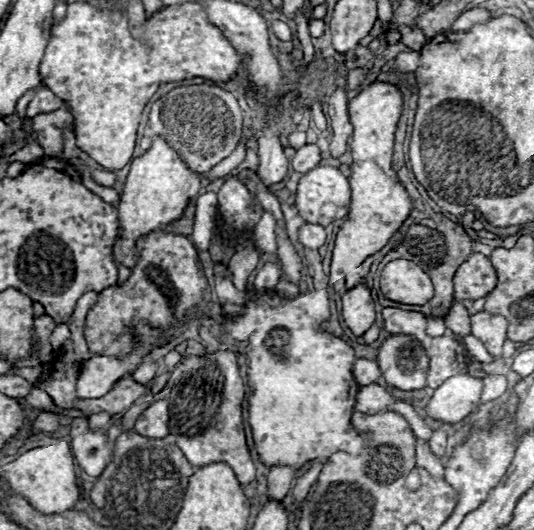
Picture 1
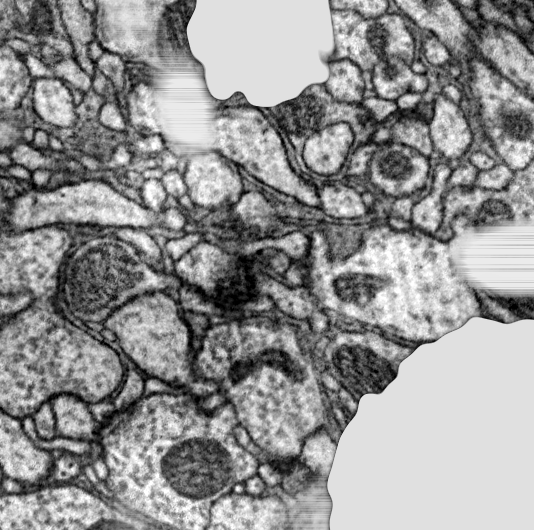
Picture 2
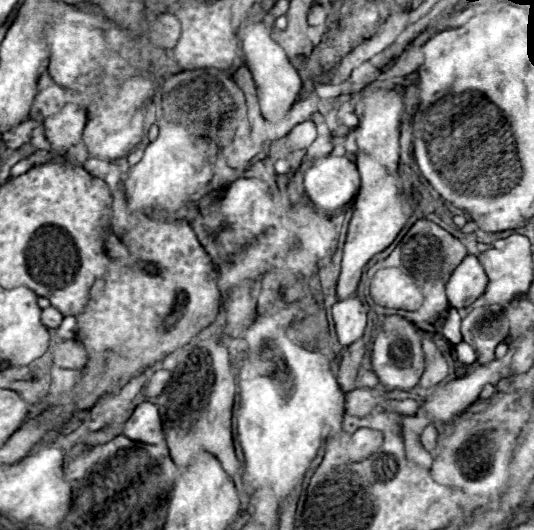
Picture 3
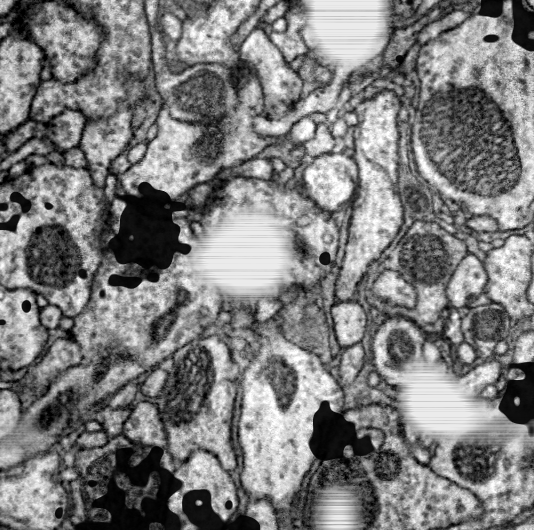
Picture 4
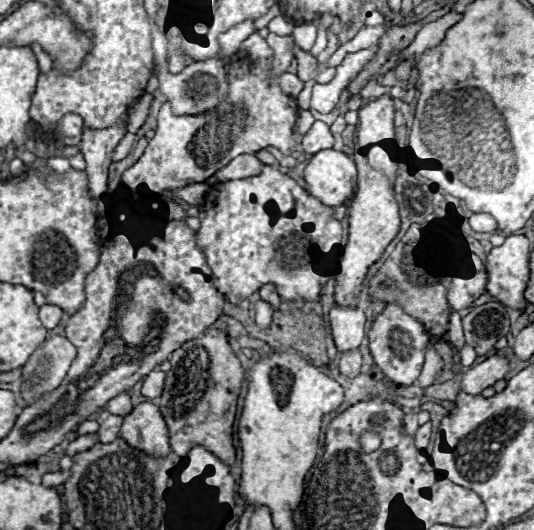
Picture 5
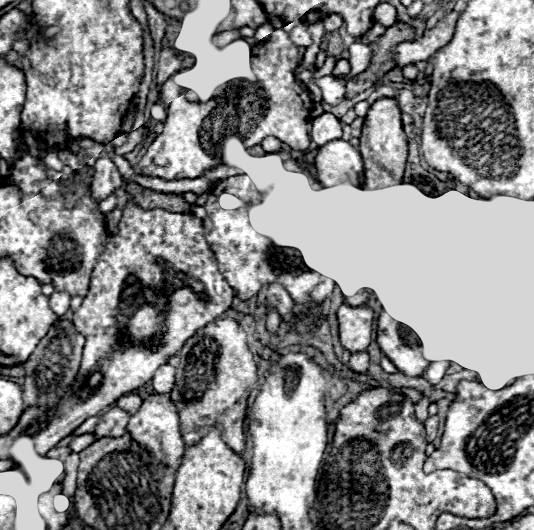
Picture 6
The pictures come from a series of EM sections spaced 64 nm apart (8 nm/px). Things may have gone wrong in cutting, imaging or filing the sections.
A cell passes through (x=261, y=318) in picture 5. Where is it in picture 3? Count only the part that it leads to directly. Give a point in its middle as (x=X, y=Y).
(x=270, y=302)

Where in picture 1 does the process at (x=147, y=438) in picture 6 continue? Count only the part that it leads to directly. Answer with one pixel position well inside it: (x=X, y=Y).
(x=153, y=423)

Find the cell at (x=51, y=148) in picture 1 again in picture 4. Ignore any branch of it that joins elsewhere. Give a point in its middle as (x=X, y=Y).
(x=66, y=131)

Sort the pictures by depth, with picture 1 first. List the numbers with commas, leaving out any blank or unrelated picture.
1, 2, 3, 4, 5, 6

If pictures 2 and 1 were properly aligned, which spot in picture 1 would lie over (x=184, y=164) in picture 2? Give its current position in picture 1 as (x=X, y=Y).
(x=330, y=161)

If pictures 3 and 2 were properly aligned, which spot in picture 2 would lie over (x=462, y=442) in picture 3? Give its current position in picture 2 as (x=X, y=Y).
(x=493, y=131)

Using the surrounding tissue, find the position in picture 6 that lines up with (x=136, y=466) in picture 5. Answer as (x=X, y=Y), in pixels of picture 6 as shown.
(x=146, y=459)

